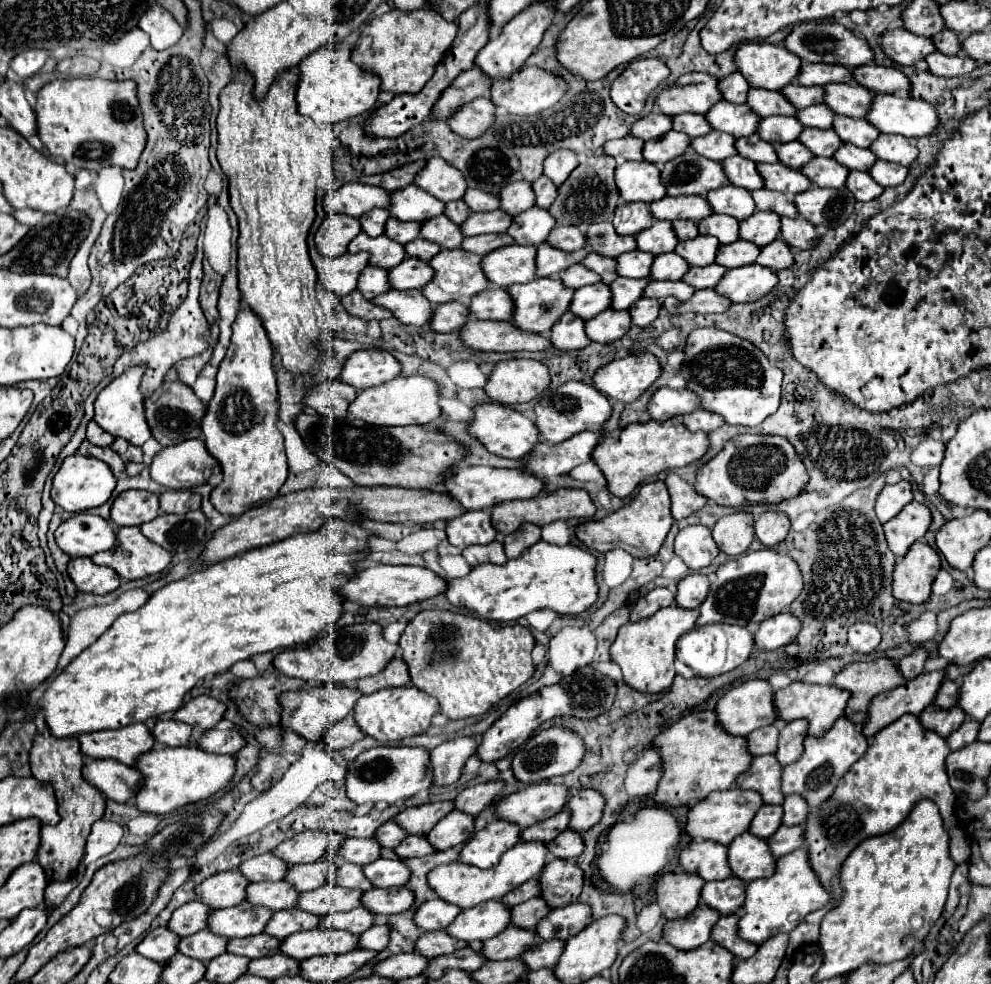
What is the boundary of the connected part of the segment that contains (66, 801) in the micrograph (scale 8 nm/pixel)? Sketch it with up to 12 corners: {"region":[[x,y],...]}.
{"region":[[35,735],[31,773],[53,783],[61,821],[41,827],[37,861],[67,879],[105,797],[83,779],[77,737]]}

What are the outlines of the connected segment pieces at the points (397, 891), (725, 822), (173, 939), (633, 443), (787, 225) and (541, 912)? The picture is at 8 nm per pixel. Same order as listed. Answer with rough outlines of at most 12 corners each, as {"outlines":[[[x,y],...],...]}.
{"outlines":[[[407,887],[369,889],[361,905],[373,915],[407,911]],[[737,787],[689,809],[685,831],[727,847],[763,801]],[[167,927],[145,935],[135,951],[163,965],[177,953],[179,935]],[[681,419],[633,423],[593,459],[623,499],[647,477],[699,461],[707,433]],[[781,217],[781,235],[791,249],[809,249],[819,235],[801,217]],[[541,897],[511,909],[511,925],[535,931],[549,913]]]}

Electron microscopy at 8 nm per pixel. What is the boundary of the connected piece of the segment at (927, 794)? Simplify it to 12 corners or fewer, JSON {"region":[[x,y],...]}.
{"region":[[905,715],[805,819],[809,863],[833,895],[861,841],[937,803],[954,862],[970,838],[953,815],[951,749]]}

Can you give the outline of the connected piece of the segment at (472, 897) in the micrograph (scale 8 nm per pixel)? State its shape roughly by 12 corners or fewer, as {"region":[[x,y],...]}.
{"region":[[519,841],[491,869],[429,871],[439,899],[461,909],[501,899],[541,873],[545,843]]}

